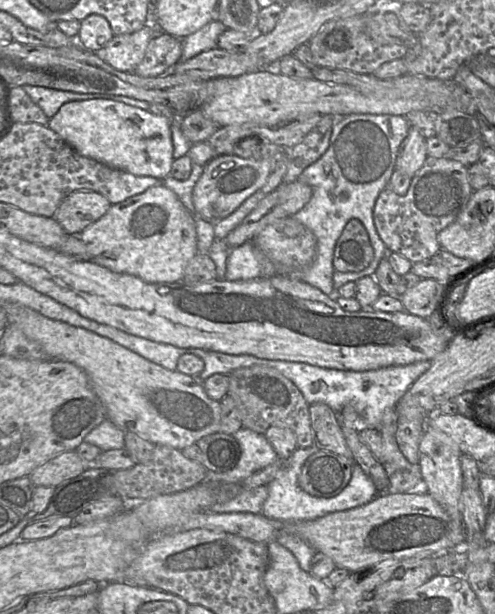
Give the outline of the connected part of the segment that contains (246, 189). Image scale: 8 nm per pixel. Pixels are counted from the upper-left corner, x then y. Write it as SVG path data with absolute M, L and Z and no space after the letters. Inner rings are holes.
M234 154L213 158L204 169L193 190L196 212L211 222L219 221L233 213L247 198L261 190L274 165L274 159L256 160Z

